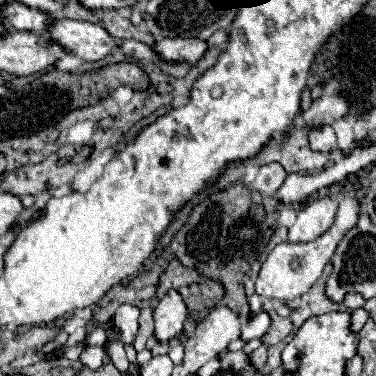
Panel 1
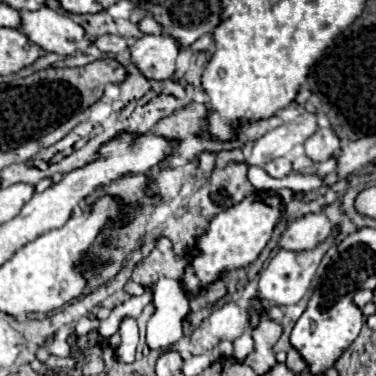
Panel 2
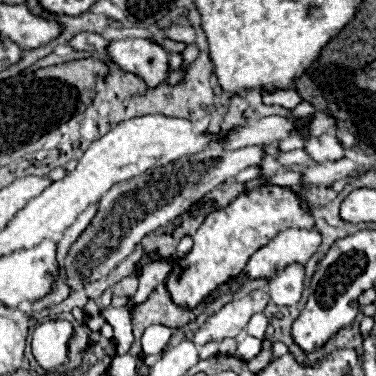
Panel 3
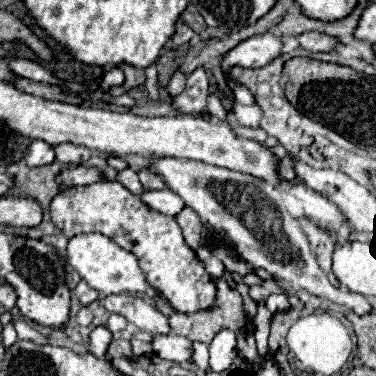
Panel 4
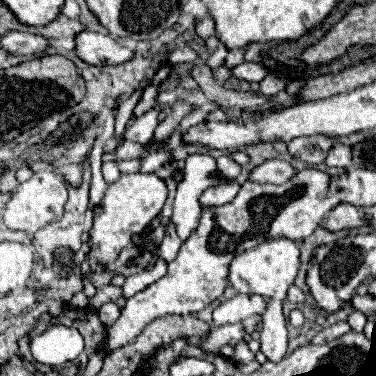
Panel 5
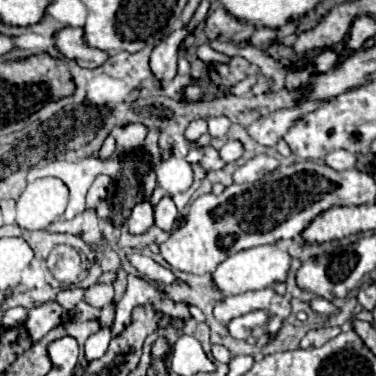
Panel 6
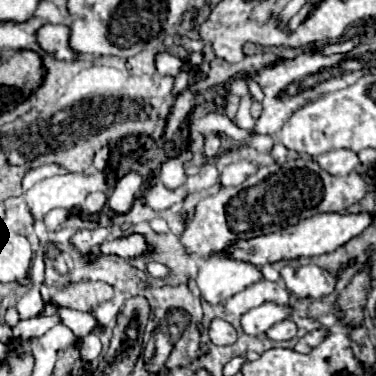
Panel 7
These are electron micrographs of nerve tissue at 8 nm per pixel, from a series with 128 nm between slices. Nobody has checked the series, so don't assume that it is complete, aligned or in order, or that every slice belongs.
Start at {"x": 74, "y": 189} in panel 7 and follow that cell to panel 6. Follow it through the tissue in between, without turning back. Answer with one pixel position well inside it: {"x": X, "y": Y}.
{"x": 42, "y": 202}

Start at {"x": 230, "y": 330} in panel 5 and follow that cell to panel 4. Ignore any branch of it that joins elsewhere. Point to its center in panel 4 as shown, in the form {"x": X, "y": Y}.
{"x": 177, "y": 349}

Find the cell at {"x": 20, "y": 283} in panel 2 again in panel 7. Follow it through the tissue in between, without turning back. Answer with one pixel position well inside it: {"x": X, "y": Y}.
{"x": 9, "y": 259}

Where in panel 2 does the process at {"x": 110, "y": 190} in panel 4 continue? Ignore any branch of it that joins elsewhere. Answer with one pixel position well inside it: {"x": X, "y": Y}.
{"x": 235, "y": 239}

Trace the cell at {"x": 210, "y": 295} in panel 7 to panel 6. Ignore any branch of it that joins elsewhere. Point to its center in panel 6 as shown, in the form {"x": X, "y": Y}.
{"x": 258, "y": 268}

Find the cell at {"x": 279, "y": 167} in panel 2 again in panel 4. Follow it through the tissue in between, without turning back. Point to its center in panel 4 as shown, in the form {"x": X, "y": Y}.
{"x": 75, "y": 153}

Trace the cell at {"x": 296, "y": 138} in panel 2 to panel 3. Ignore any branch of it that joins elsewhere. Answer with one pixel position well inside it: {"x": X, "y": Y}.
{"x": 131, "y": 210}

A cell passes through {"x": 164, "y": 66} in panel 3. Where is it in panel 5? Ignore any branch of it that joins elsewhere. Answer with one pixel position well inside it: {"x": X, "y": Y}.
{"x": 97, "y": 49}

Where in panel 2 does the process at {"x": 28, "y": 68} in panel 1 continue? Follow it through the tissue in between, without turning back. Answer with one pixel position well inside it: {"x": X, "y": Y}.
{"x": 5, "y": 51}

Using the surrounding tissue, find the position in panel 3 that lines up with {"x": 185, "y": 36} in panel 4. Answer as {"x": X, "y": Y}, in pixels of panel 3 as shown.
{"x": 190, "y": 36}

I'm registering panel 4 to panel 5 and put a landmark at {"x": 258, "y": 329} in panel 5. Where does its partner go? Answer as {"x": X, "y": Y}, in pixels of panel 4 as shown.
{"x": 117, "y": 329}

